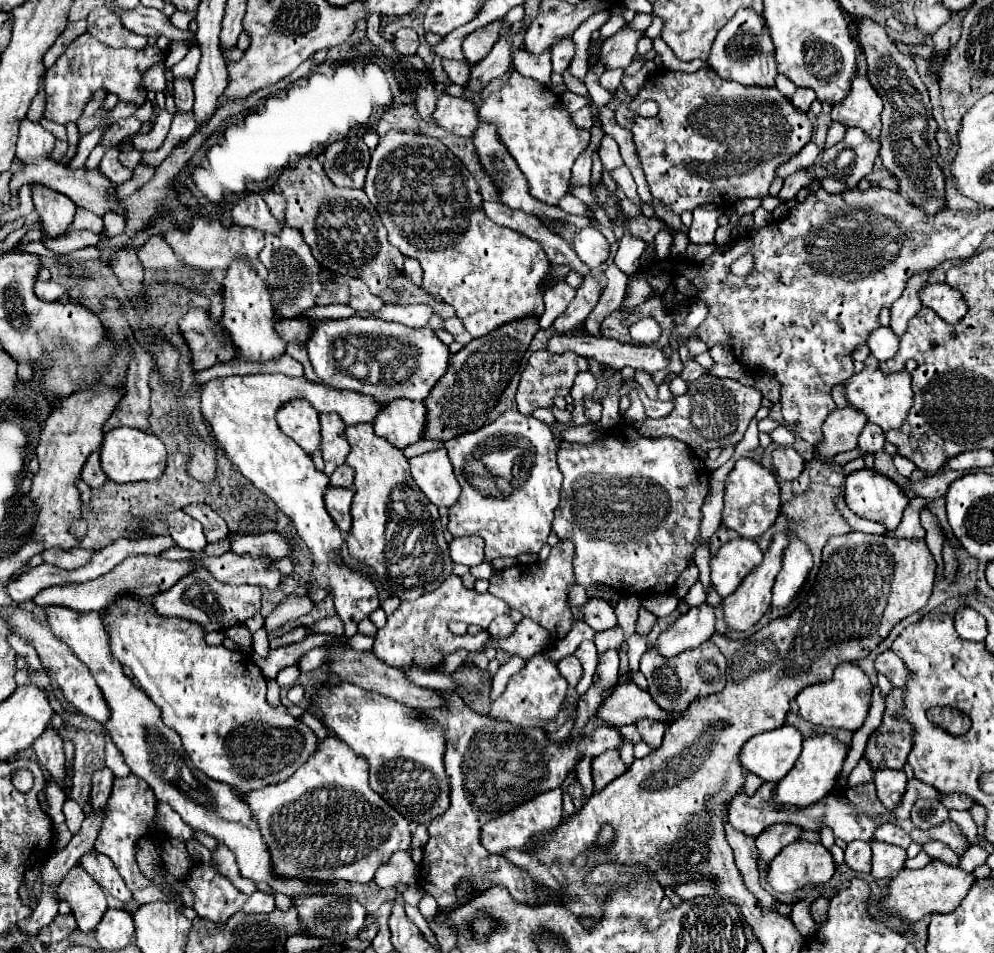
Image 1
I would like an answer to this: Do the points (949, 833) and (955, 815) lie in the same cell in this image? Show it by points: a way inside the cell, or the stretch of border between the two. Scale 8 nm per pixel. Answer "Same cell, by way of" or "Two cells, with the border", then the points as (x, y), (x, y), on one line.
Two cells, with the border (949, 819), (951, 819), (957, 826), (959, 826), (959, 828), (961, 828), (961, 830), (965, 833), (965, 836), (970, 840), (970, 845)

